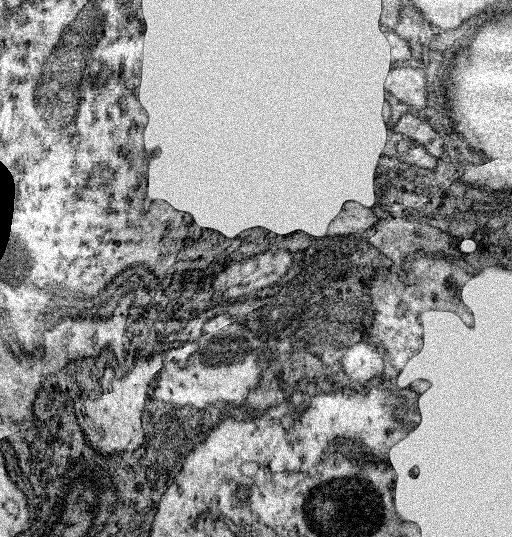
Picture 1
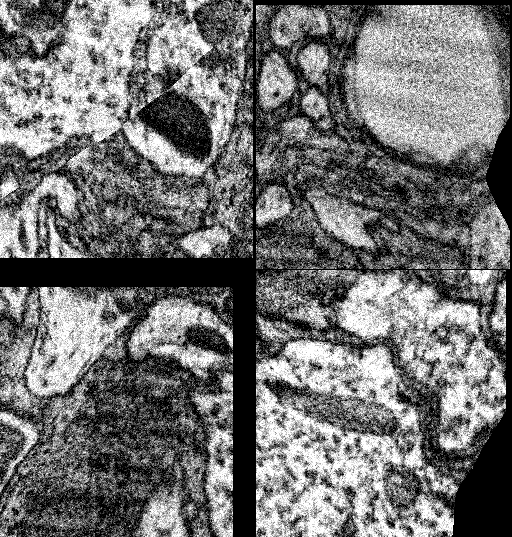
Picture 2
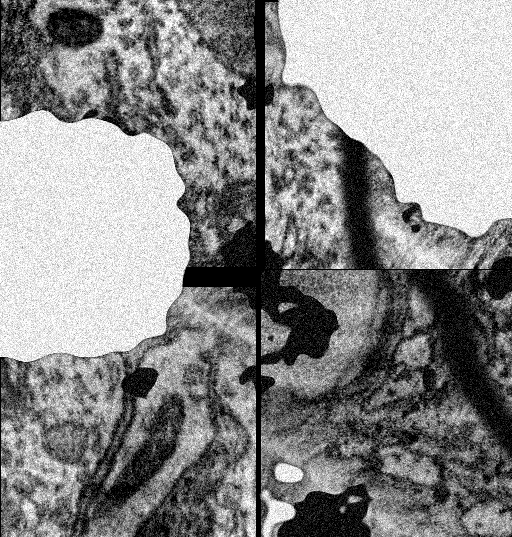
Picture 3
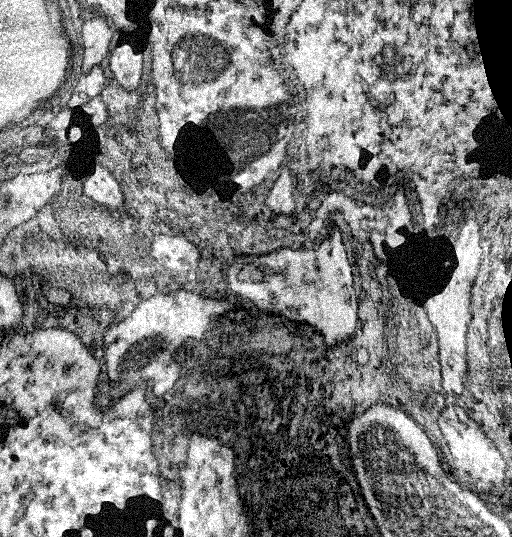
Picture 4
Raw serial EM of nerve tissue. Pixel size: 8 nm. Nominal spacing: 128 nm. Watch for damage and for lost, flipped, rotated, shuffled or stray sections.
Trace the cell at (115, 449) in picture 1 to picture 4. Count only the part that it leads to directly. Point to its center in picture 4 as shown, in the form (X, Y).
(315, 287)

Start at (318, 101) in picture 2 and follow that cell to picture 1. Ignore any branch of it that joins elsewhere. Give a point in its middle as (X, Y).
(414, 128)

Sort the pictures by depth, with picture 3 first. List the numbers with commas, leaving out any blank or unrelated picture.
3, 4, 2, 1

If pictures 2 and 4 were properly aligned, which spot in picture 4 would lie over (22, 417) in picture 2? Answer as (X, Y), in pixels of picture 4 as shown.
(356, 404)

